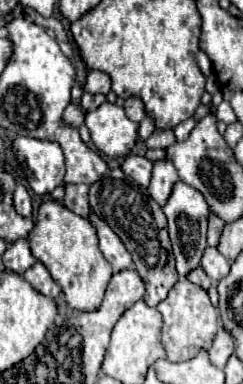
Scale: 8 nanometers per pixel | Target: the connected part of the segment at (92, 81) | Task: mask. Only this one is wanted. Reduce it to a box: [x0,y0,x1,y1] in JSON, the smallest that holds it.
[84,69,110,95]

